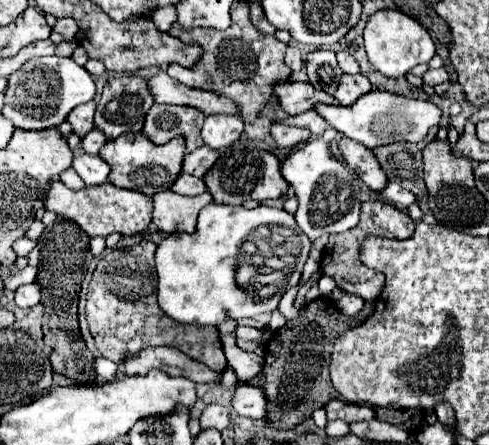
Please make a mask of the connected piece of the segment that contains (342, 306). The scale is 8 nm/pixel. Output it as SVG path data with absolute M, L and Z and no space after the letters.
M345 292L345 294L341 294L339 302L335 302L335 304L337 304L337 308L339 308L341 314L345 314L345 316L353 316L353 314L357 314L357 312L363 308L363 298Z

